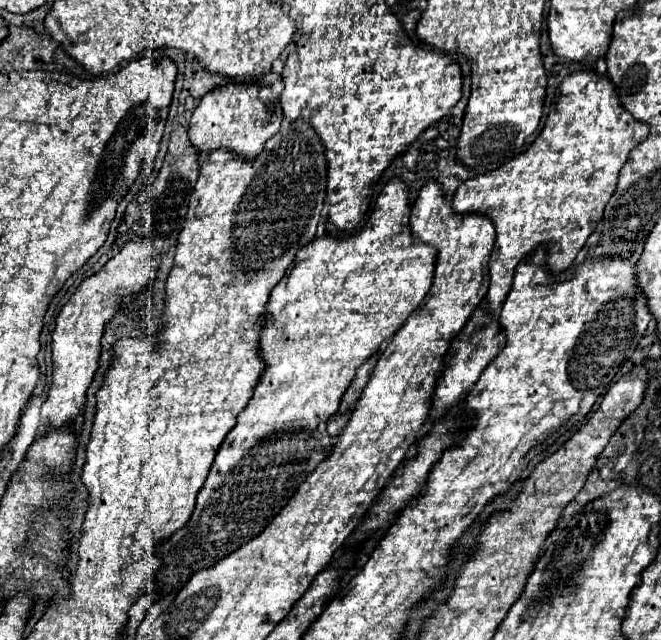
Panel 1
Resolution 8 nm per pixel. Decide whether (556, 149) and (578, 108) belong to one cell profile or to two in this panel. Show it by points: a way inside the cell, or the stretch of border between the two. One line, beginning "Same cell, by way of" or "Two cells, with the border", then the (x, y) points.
Same cell, by way of (560, 126)

